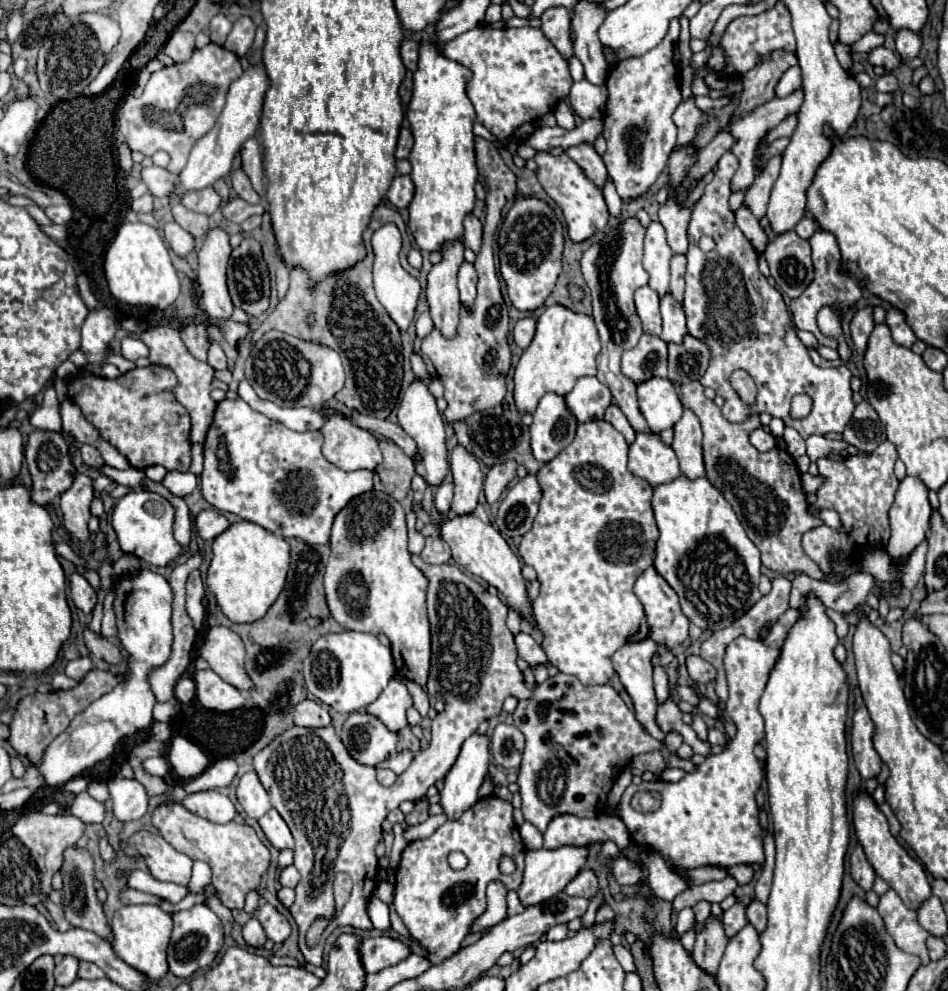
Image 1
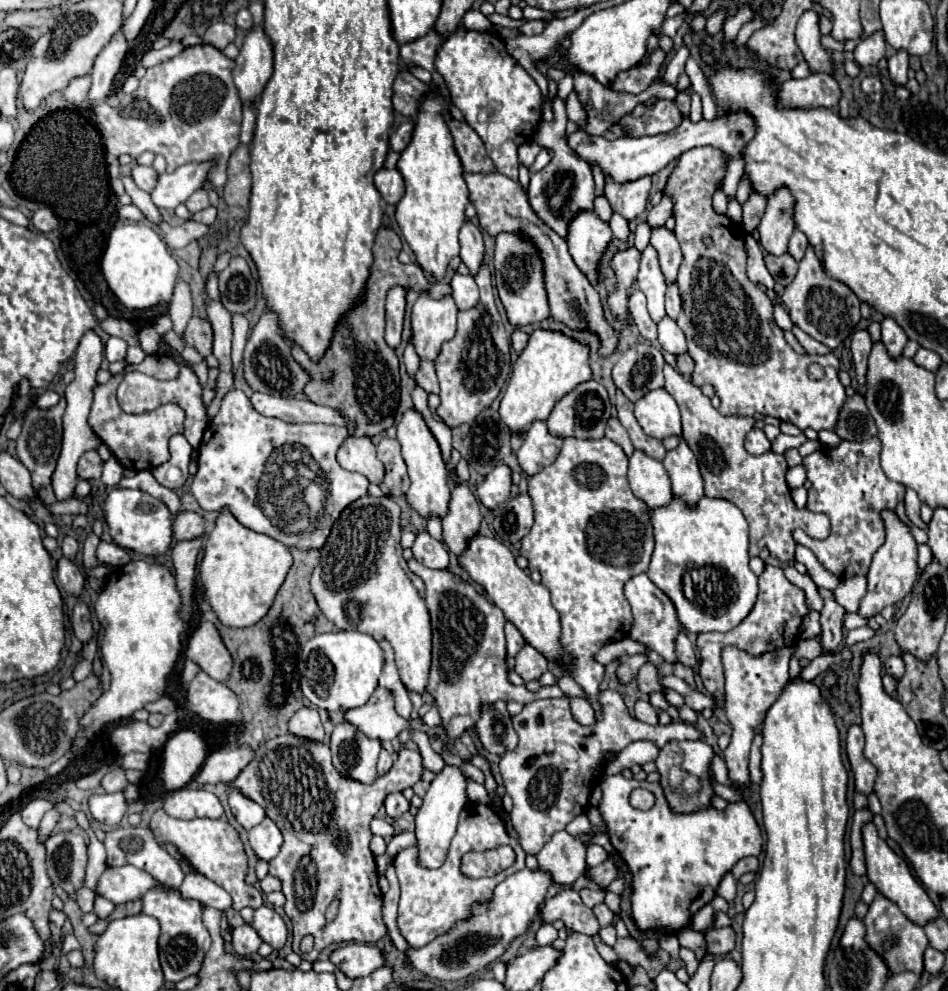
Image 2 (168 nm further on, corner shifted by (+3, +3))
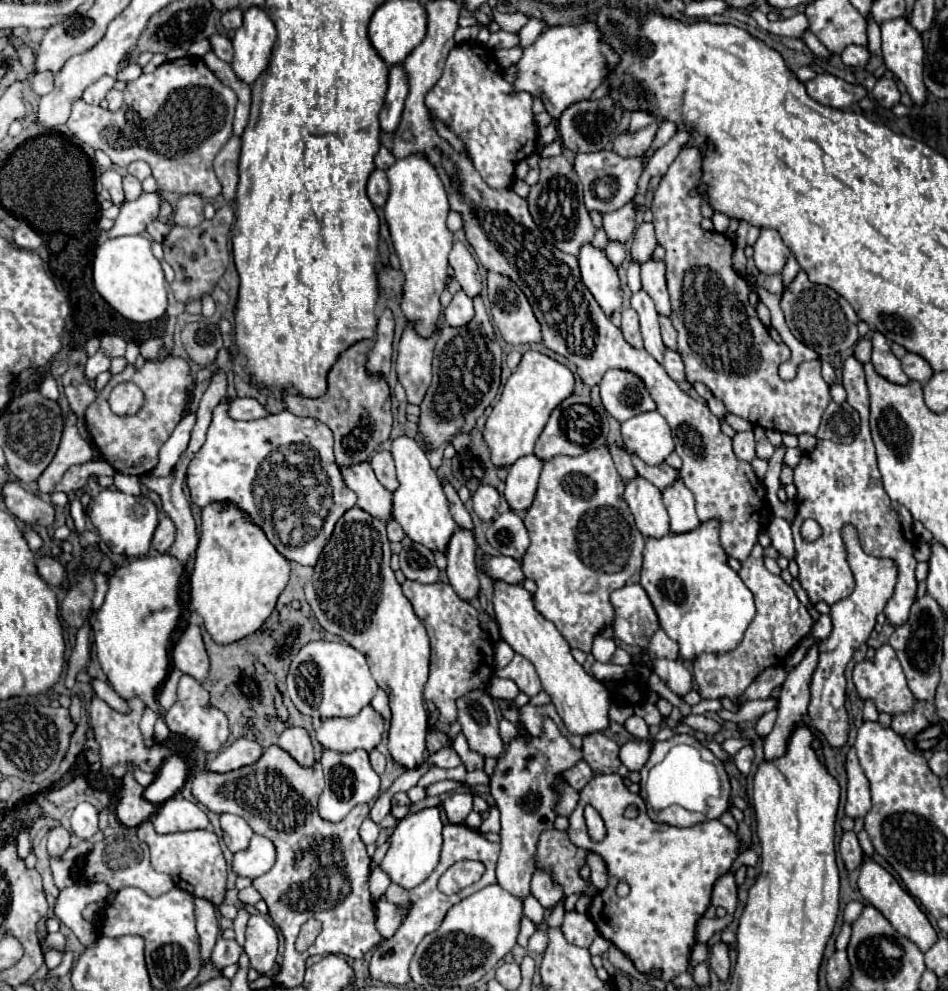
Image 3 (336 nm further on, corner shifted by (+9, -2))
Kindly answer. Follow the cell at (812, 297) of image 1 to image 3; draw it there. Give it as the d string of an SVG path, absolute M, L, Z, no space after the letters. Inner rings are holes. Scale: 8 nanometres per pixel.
M800 271L782 293L782 311L792 335L804 345L812 347L820 357L844 351L858 341L858 315L852 305L830 287L810 283L804 271Z

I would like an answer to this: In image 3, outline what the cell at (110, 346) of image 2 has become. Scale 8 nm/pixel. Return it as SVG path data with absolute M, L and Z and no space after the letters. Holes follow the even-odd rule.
M98 349L98 353L92 355L92 357L86 361L86 367L84 367L86 377L88 377L88 379L94 379L98 373L108 371L108 369L110 369L110 363L112 363L110 355L108 355L104 349Z

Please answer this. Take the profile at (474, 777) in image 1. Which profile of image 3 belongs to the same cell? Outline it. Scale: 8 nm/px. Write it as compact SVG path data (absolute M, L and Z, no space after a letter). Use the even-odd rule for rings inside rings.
M424 807L420 811L414 811L406 815L392 831L392 845L382 859L382 869L390 875L390 879L406 889L420 885L440 863L440 851L442 851L442 817L438 807Z

